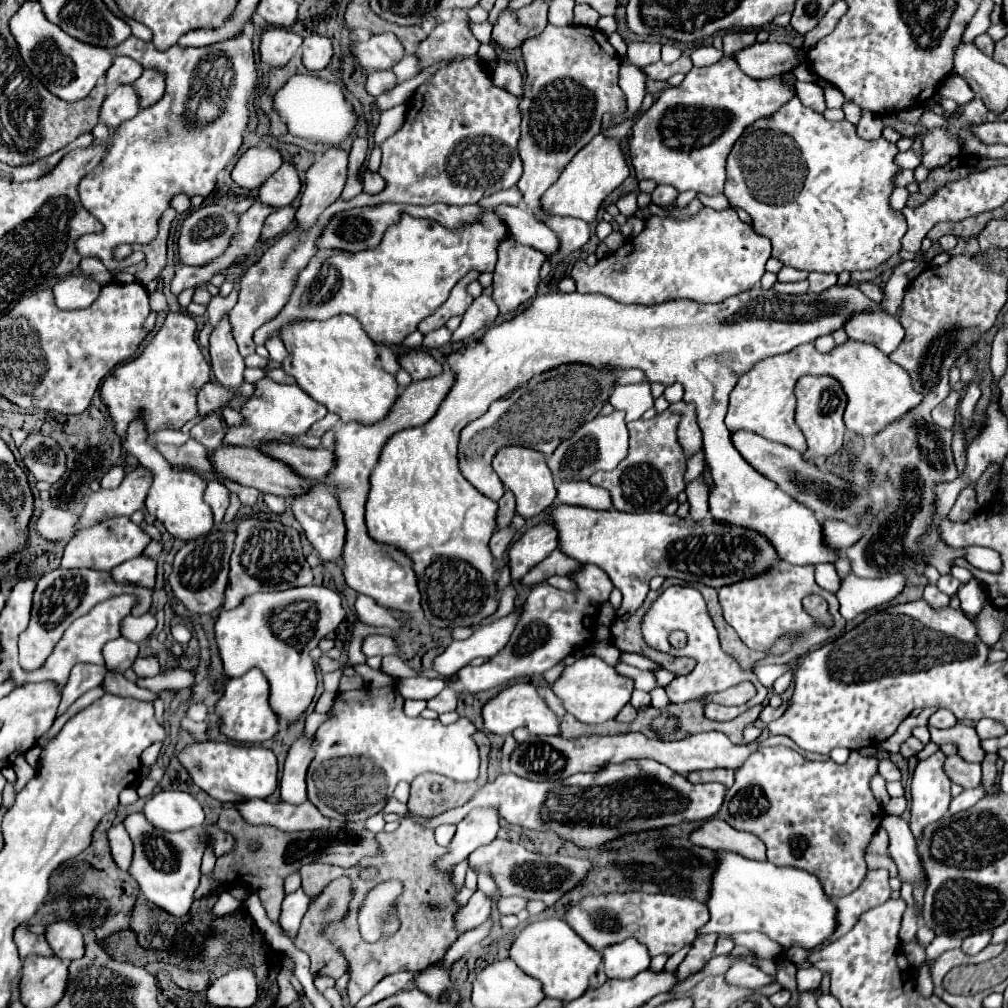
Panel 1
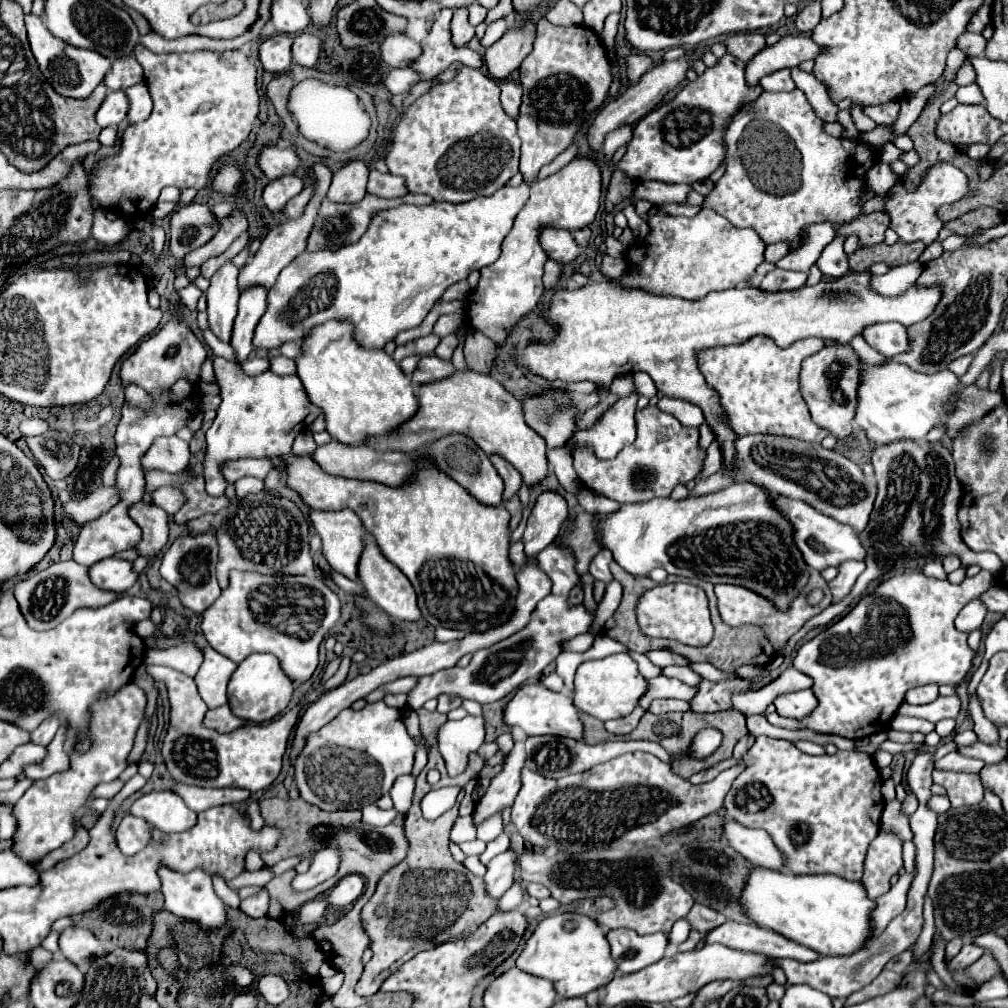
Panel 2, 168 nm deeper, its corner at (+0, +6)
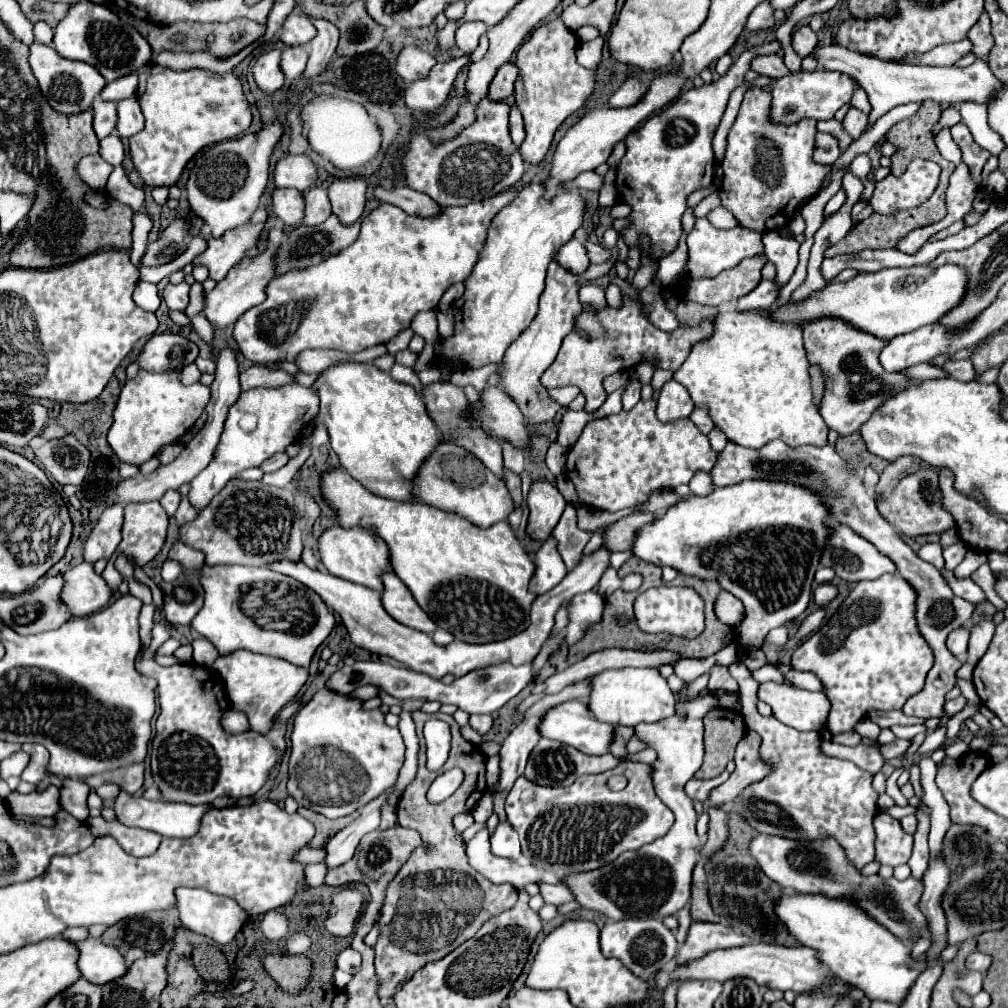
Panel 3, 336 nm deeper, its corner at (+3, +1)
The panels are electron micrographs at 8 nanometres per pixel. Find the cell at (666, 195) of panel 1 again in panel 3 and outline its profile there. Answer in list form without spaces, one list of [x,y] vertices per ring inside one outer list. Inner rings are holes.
[[[716,207],[714,211],[710,211],[708,221],[712,221],[714,227],[720,227],[720,229],[736,227],[736,217],[732,217],[724,207]]]

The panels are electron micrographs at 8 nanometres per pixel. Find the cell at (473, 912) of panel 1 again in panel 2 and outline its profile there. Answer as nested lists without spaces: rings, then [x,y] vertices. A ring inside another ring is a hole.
[[[511,850],[493,858],[487,866],[487,874],[483,876],[487,896],[491,896],[493,900],[499,900],[511,888],[515,880],[515,870],[517,870],[517,858]]]

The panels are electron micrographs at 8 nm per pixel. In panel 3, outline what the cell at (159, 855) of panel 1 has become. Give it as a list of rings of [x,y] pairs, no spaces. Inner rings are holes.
[[[178,889],[176,891],[178,897],[178,911],[180,911],[180,921],[186,929],[206,935],[222,945],[228,945],[230,941],[234,941],[234,937],[240,933],[242,925],[246,923],[248,915],[240,909],[240,905],[230,899],[230,897],[220,897],[220,895],[212,895],[206,889]]]

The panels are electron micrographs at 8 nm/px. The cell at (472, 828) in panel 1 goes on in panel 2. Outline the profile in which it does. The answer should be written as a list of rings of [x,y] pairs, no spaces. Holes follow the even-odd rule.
[[[517,740],[505,760],[503,770],[491,780],[491,786],[487,788],[483,798],[475,802],[475,808],[473,808],[475,826],[483,824],[489,816],[493,816],[495,812],[503,812],[505,806],[513,804],[513,800],[521,788],[519,772],[525,766],[525,760],[527,760],[525,746],[523,746],[523,742]]]

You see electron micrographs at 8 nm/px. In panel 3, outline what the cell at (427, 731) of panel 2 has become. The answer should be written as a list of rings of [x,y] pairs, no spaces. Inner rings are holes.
[[[414,711],[412,719],[416,725],[416,733],[420,737],[418,773],[402,793],[396,805],[396,813],[400,825],[416,829],[422,835],[422,841],[432,841],[434,851],[426,853],[424,847],[420,849],[416,847],[386,891],[386,901],[378,919],[380,937],[374,949],[376,949],[376,975],[380,979],[378,993],[380,997],[388,999],[392,999],[394,993],[402,989],[404,981],[412,979],[416,969],[422,969],[426,963],[446,957],[450,951],[468,941],[490,917],[504,913],[518,899],[518,891],[514,889],[514,885],[510,883],[496,885],[470,867],[462,837],[460,833],[456,833],[452,825],[454,815],[468,813],[476,805],[476,801],[486,793],[488,787],[484,779],[486,755],[478,745],[472,745],[470,741],[464,741],[464,737],[460,737],[460,725],[450,715],[444,713],[430,715],[424,711]],[[432,717],[446,721],[452,729],[452,751],[448,761],[438,771],[426,769],[426,745],[422,737],[422,725]],[[452,767],[460,767],[464,771],[466,775],[464,783],[446,801],[430,803],[426,799],[430,779],[436,779],[438,775],[442,775]]]

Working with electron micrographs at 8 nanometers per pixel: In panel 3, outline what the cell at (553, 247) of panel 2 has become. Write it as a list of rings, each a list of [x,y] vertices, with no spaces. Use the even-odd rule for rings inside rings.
[[[576,239],[568,241],[568,243],[558,251],[558,255],[556,255],[554,261],[558,261],[560,265],[564,265],[564,267],[566,267],[568,271],[572,271],[574,275],[584,273],[584,271],[588,269],[588,265],[590,265],[586,247],[584,247],[580,241],[576,241]]]

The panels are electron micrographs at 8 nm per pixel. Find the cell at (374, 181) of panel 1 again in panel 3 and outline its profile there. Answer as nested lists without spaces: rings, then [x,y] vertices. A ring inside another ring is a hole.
[[[376,187],[376,197],[380,201],[392,203],[400,209],[404,209],[408,215],[416,215],[416,217],[436,217],[436,213],[442,213],[442,207],[432,201],[426,193],[414,191],[410,187],[394,187],[392,191],[386,191],[382,187]]]

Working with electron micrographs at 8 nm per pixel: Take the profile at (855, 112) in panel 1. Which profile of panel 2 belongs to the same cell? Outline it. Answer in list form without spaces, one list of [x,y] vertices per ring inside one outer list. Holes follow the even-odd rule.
[[[857,104],[851,106],[851,116],[853,116],[853,122],[855,122],[855,126],[857,126],[859,132],[871,132],[877,126],[869,116],[863,114],[861,106],[857,106]]]

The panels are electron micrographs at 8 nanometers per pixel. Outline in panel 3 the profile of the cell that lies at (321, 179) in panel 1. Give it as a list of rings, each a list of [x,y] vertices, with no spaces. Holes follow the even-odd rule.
[[[268,249],[262,255],[258,255],[256,259],[248,259],[248,257],[242,259],[242,263],[236,265],[228,273],[228,277],[216,285],[216,289],[212,289],[204,295],[206,305],[202,309],[202,315],[210,321],[210,325],[214,329],[224,329],[228,325],[234,325],[242,313],[246,313],[254,305],[260,305],[266,299],[264,289],[270,283],[270,279],[274,277],[274,255],[276,255],[276,249]]]

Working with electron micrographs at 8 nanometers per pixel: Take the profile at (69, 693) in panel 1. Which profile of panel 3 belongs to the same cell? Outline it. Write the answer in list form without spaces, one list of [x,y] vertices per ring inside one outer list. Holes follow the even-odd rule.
[[[24,743],[22,751],[26,751],[30,755],[30,761],[28,761],[28,767],[22,771],[20,779],[28,781],[30,785],[38,785],[44,777],[50,775],[50,771],[48,771],[50,753],[46,751],[44,745],[36,745],[36,743]]]

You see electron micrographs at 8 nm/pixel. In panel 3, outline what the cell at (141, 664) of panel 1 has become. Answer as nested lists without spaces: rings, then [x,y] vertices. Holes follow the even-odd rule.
[[[156,645],[144,647],[138,653],[136,659],[136,669],[146,675],[154,677],[158,681],[158,701],[160,701],[160,715],[156,719],[156,735],[152,739],[152,777],[154,783],[160,789],[162,801],[180,801],[180,803],[212,803],[216,797],[250,797],[260,791],[260,787],[266,783],[268,771],[274,767],[278,761],[280,753],[278,749],[286,749],[284,743],[284,731],[272,729],[268,735],[258,735],[254,731],[230,735],[224,731],[220,725],[222,719],[222,709],[218,703],[228,703],[224,685],[220,681],[220,675],[198,663],[182,663],[182,665],[172,665],[172,667],[162,667],[154,661]]]

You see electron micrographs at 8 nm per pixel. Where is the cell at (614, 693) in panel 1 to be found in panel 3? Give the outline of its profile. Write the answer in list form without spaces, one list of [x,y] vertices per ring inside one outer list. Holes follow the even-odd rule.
[[[612,669],[596,675],[592,679],[592,693],[588,701],[596,719],[612,723],[612,725],[626,725],[634,727],[642,721],[656,723],[666,717],[676,715],[676,697],[670,691],[666,679],[656,669]]]

